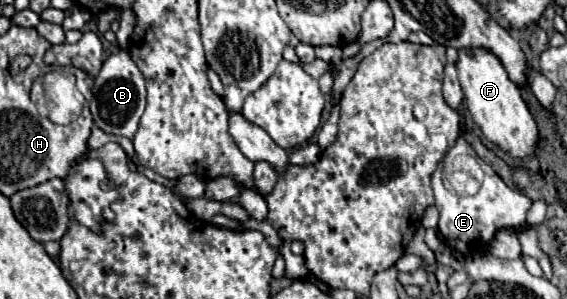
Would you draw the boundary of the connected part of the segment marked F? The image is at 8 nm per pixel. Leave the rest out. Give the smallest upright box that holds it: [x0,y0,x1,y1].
[455,50,537,158]

